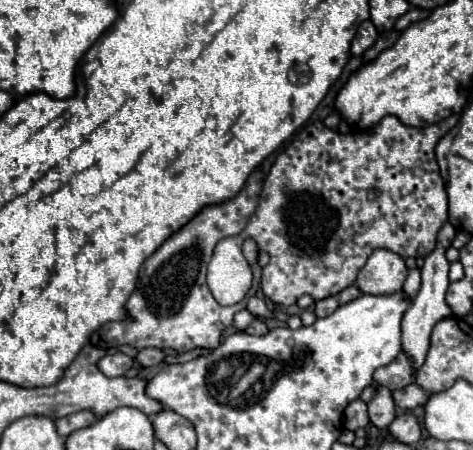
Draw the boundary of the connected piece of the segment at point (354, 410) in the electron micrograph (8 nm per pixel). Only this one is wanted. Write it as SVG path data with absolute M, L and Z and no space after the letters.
M354 400L346 410L344 410L344 426L348 430L356 430L356 428L364 428L368 426L368 412L366 412L366 404L362 400Z

